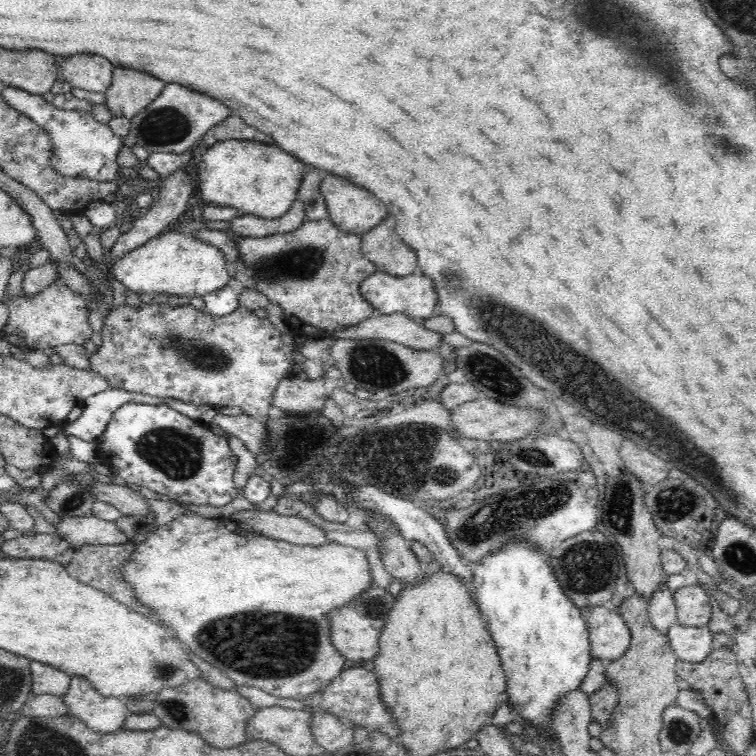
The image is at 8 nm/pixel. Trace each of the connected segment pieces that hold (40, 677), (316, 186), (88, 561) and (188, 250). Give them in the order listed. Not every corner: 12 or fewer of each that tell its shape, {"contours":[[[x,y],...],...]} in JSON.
{"contours":[[[31,661],[32,695],[64,696],[71,677]],[[310,166],[297,197],[303,202],[305,220],[329,218],[321,193],[322,176]],[[126,544],[77,547],[69,575],[158,622],[139,600],[124,566],[136,550]],[[177,231],[110,266],[133,293],[203,297],[228,286],[224,253]]]}

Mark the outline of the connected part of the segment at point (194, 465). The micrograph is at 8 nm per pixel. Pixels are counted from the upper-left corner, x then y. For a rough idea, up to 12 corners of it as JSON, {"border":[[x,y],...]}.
{"border":[[129,402],[96,443],[126,486],[182,505],[240,496],[227,436]]}

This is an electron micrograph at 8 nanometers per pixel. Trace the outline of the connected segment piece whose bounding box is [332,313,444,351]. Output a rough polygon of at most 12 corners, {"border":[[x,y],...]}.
{"border":[[404,313],[379,314],[332,336],[438,351],[443,336]]}

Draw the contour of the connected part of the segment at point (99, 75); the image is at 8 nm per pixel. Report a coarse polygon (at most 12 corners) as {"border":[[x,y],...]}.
{"border":[[66,56],[62,76],[72,87],[106,92],[112,64],[104,56]]}

